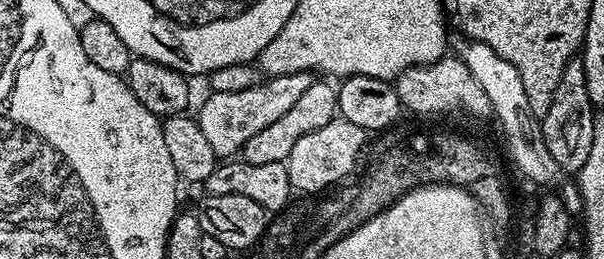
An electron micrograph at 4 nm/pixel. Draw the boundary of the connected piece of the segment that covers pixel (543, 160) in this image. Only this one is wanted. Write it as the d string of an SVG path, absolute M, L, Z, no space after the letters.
M462 39L458 45L457 56L463 60L474 79L478 81L490 100L493 118L498 119L502 137L510 145L506 153L515 169L528 180L540 185L554 185L560 200L573 217L579 216L584 210L581 191L577 182L568 181L567 172L561 169L557 161L546 148L545 137L542 136L540 119L530 109L529 97L523 88L521 74L510 61L498 56L490 46L476 40Z

